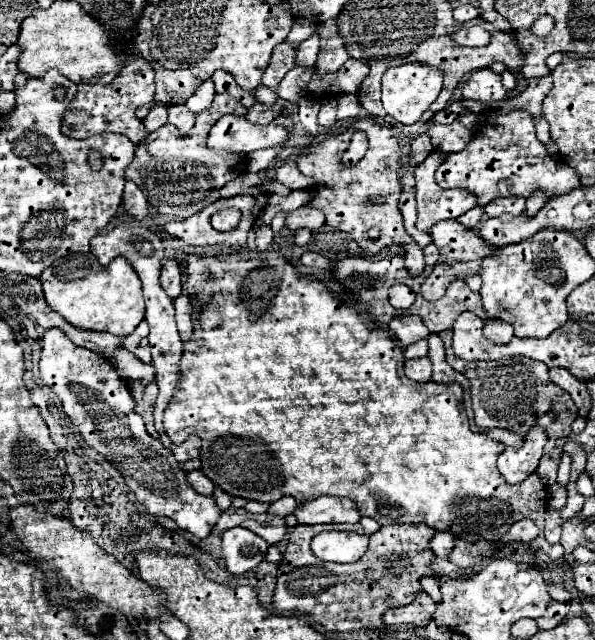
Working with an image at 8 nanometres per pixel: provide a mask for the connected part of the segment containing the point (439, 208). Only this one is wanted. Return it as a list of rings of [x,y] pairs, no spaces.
[[[431,152],[425,162],[415,170],[417,176],[417,230],[429,232],[429,228],[441,220],[455,220],[467,210],[477,206],[477,200],[471,192],[465,190],[441,190],[435,182],[435,170],[445,162],[447,152]]]

